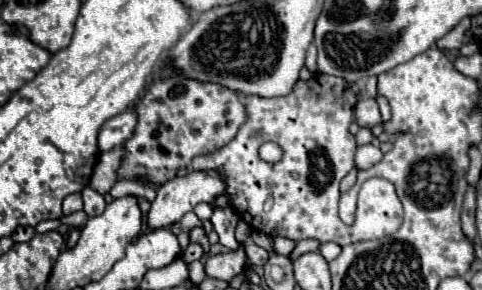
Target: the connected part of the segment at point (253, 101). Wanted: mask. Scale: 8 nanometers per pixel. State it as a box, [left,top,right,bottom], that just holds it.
[193,74,403,246]

